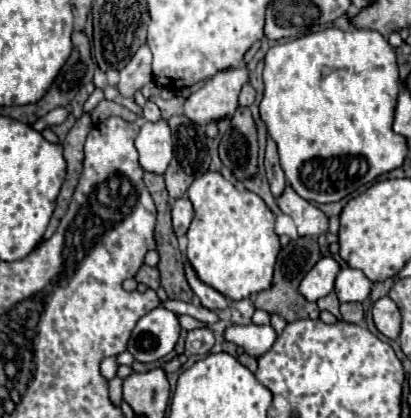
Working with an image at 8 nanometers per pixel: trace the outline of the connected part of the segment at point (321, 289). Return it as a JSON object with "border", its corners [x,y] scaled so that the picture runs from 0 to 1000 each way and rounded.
{"border":[[[783,617],[730,675],[730,703],[749,722],[769,722],[774,713],[788,713],[813,689],[813,665],[822,656],[827,636],[813,617]]]}

